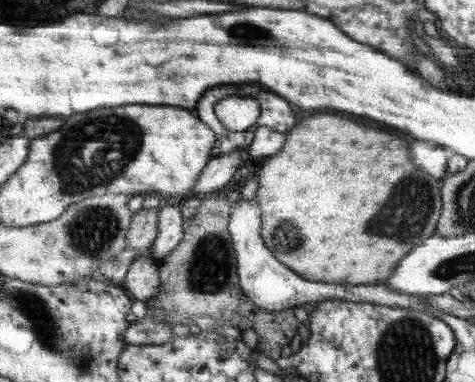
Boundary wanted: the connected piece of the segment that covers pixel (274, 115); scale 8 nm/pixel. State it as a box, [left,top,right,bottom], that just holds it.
[245,84,297,133]

